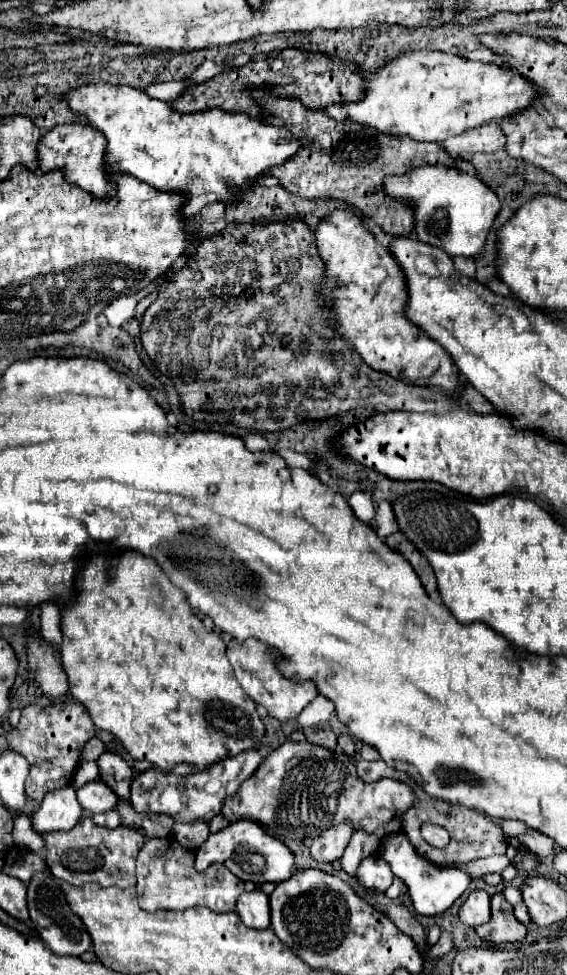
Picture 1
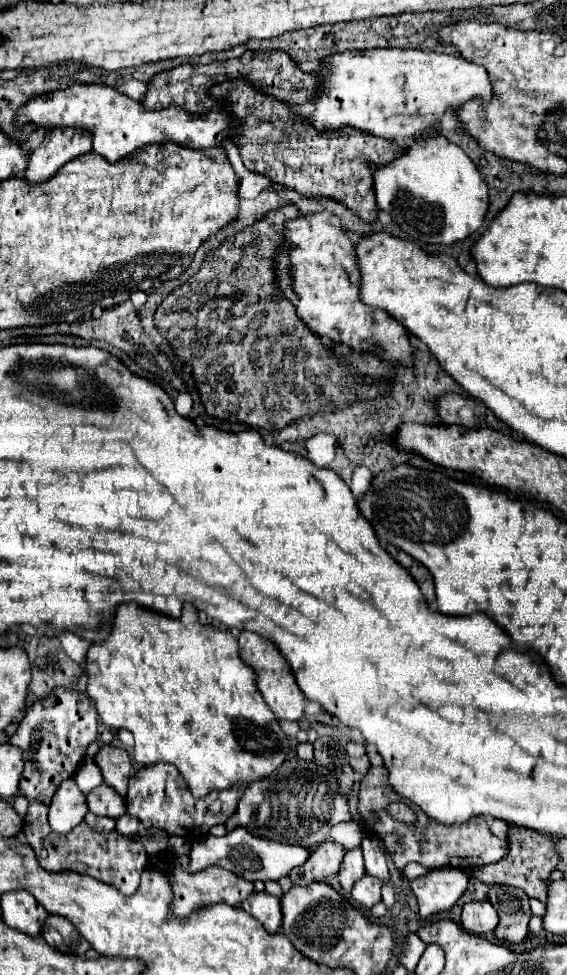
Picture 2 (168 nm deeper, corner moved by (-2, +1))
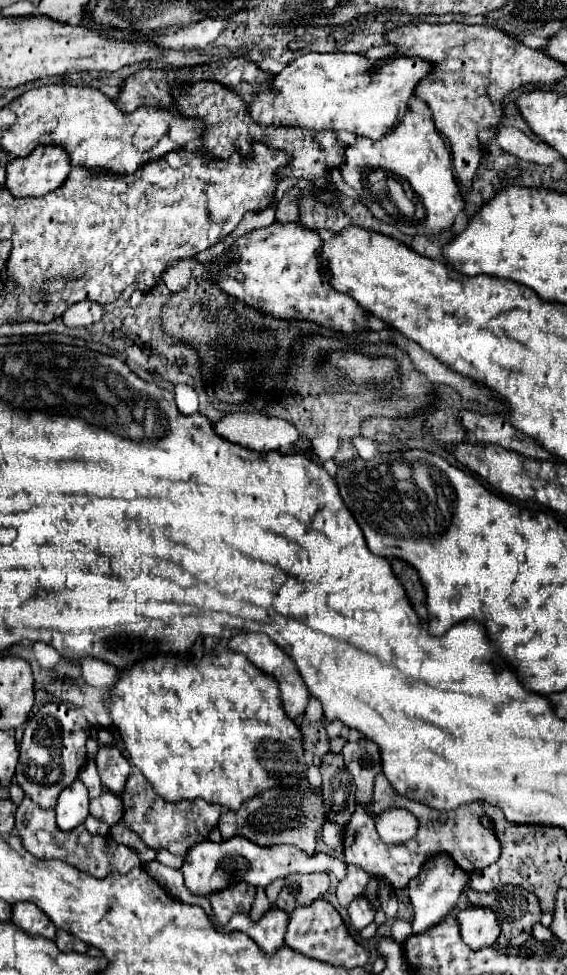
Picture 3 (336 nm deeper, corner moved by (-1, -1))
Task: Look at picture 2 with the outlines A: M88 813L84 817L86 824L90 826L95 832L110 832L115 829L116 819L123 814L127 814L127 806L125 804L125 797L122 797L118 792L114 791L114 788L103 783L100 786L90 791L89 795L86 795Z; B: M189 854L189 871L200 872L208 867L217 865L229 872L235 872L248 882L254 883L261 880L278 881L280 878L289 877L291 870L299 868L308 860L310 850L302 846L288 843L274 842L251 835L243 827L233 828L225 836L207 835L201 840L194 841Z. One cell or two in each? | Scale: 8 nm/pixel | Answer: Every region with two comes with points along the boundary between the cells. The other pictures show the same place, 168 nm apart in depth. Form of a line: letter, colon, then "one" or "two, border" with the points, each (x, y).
A: two, border (89, 812), (102, 815), (115, 819)
B: one

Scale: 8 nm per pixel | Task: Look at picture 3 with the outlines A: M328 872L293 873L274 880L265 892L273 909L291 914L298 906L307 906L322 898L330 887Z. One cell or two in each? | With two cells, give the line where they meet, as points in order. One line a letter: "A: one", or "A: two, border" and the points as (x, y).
A: two, border (286, 877), (279, 892), (271, 906)

